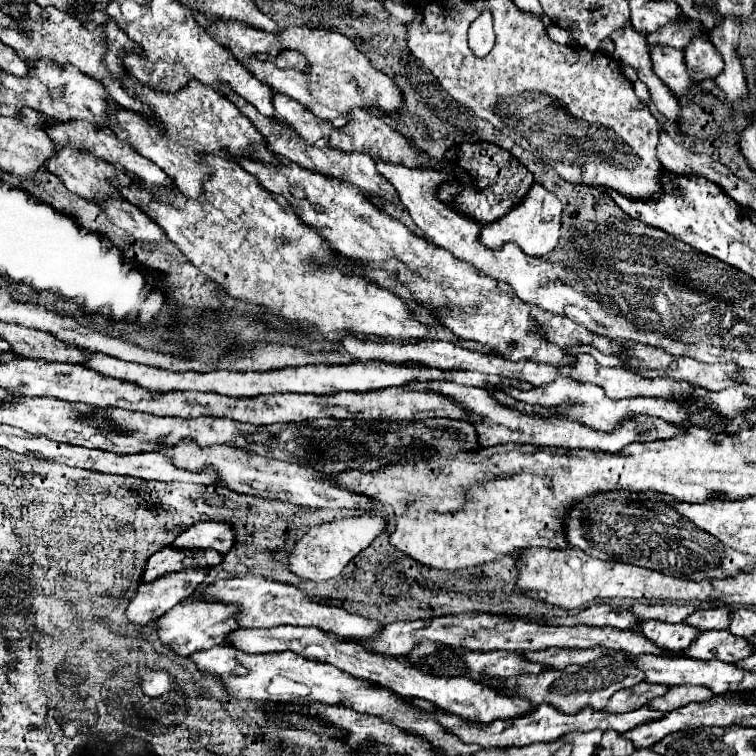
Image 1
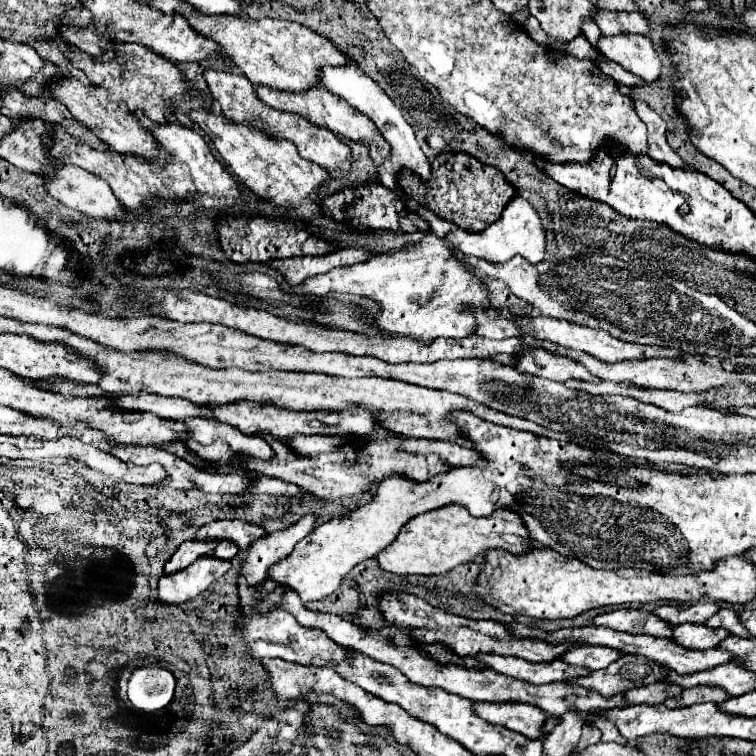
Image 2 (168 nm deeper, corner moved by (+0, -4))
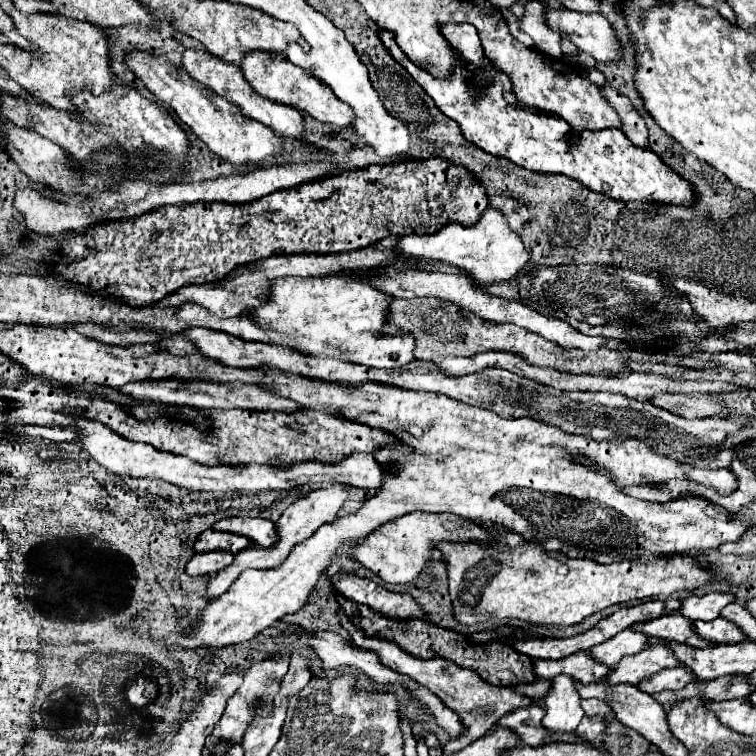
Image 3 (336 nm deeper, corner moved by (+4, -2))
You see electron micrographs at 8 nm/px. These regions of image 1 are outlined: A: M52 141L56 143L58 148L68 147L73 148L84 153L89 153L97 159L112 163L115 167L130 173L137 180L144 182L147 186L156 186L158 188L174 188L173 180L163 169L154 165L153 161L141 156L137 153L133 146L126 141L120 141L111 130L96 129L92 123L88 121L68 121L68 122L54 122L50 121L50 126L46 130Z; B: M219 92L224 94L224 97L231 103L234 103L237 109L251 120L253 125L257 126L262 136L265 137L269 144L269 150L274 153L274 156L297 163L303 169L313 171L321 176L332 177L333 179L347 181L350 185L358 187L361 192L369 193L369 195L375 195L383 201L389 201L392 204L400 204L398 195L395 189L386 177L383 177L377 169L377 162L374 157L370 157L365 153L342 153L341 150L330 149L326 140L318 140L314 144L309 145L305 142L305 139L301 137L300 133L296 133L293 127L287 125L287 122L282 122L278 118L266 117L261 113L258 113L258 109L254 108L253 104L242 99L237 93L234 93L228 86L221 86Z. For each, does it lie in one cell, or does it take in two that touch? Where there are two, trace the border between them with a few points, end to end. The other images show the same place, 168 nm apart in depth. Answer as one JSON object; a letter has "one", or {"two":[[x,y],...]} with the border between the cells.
{"A":"one","B":"one"}

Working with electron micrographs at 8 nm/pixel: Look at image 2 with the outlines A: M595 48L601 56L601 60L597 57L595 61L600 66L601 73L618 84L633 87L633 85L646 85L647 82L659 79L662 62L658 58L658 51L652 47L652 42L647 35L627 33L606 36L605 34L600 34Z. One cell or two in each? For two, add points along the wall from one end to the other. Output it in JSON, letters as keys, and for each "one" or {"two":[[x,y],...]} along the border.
{"A":{"two":[[600,55],[602,54],[606,58],[620,64],[626,70],[630,70],[646,82]]}}

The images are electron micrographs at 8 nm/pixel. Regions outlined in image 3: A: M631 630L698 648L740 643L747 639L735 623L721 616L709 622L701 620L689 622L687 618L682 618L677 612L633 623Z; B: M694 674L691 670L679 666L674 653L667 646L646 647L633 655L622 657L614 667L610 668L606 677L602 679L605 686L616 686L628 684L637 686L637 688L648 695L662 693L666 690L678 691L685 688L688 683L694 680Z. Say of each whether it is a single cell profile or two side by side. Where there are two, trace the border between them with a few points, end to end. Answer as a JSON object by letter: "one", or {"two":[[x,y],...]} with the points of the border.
{"A":{"two":[[693,622],[691,625],[692,630],[700,638],[712,644]]},"B":{"two":[[678,666],[664,668],[643,678],[635,685]]}}

